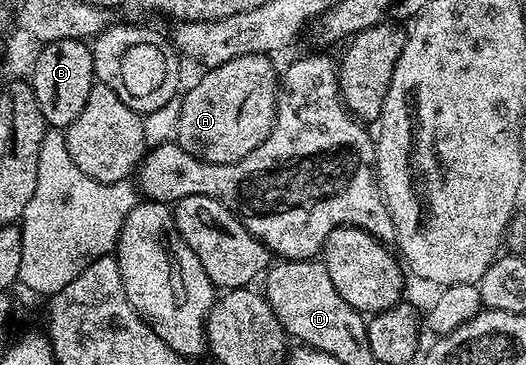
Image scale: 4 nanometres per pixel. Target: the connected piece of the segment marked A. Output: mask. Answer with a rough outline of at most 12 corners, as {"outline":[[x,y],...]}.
{"outline":[[232,58],[181,98],[177,145],[236,163],[270,134],[280,77]]}

